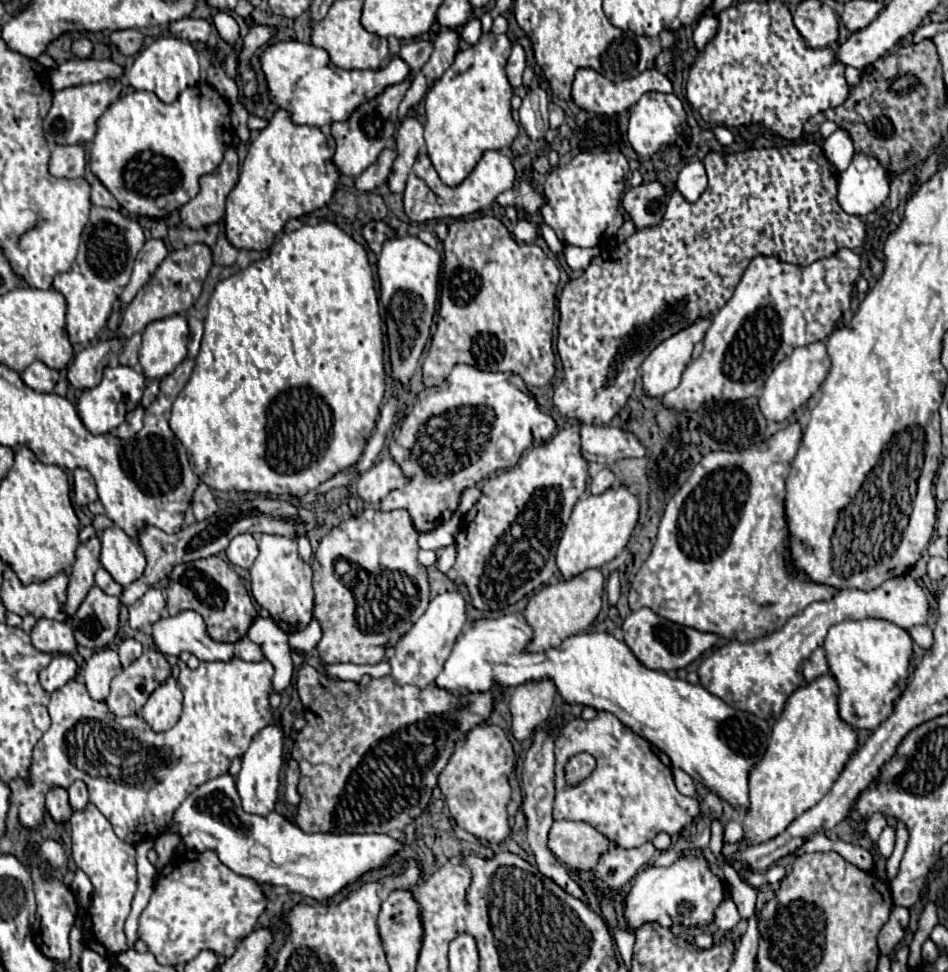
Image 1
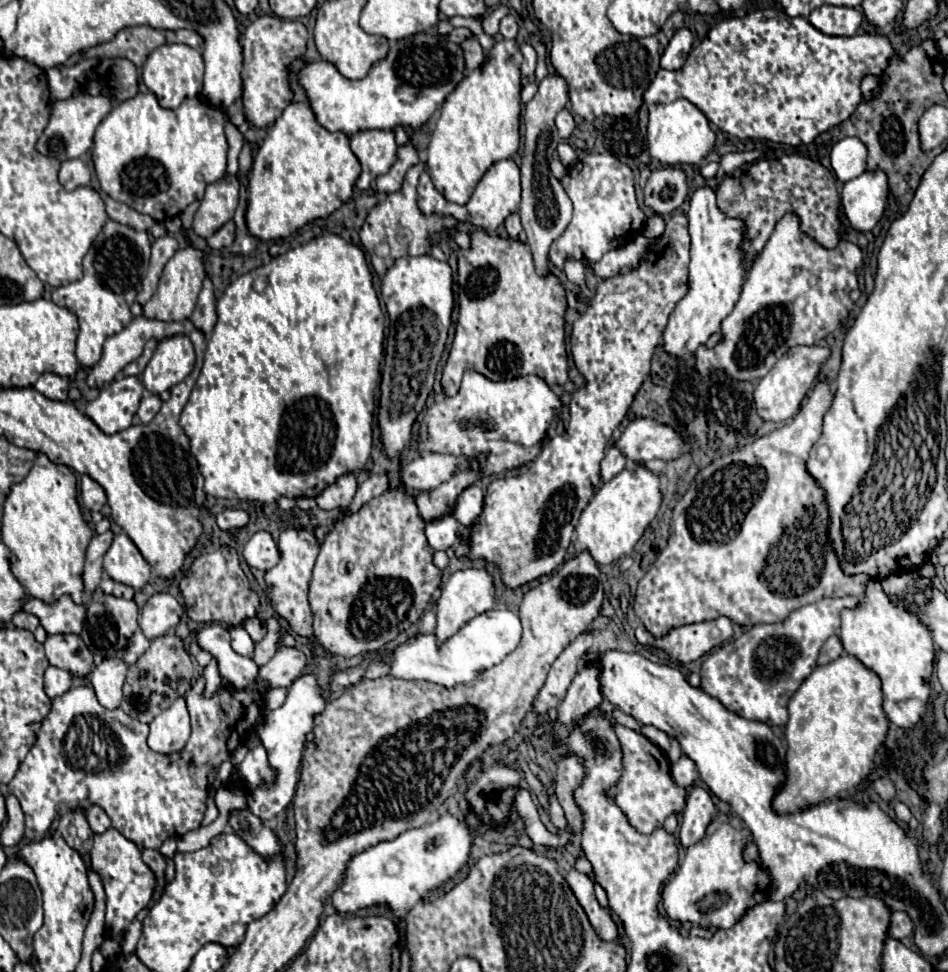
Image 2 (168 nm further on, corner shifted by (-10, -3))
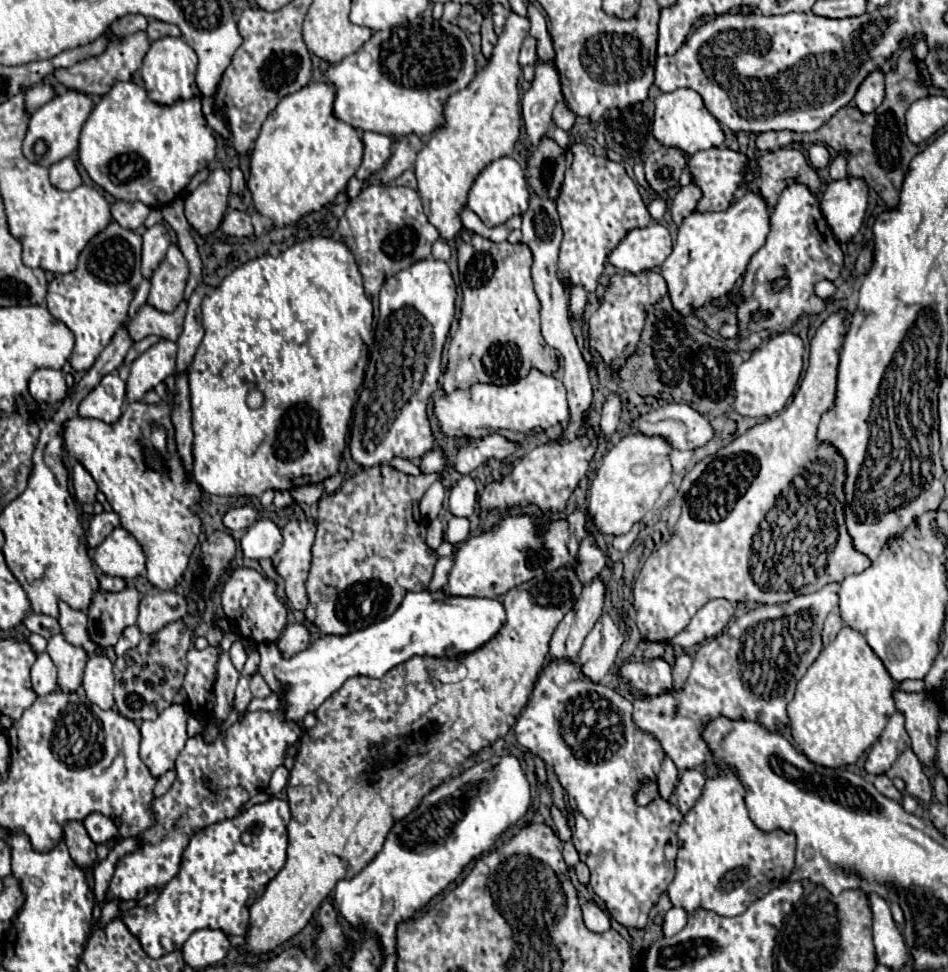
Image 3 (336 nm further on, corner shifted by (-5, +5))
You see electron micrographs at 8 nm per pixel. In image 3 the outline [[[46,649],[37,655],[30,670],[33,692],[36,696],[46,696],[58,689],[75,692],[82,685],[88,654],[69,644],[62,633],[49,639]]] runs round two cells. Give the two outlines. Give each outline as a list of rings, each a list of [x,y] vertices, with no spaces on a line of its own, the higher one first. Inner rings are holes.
[[[62,633],[49,639],[46,649],[57,668],[58,689],[66,693],[75,692],[82,685],[88,654],[83,648],[69,644]]]
[[[47,651],[37,655],[37,660],[31,667],[30,676],[36,696],[46,696],[54,690],[58,690],[57,668]]]

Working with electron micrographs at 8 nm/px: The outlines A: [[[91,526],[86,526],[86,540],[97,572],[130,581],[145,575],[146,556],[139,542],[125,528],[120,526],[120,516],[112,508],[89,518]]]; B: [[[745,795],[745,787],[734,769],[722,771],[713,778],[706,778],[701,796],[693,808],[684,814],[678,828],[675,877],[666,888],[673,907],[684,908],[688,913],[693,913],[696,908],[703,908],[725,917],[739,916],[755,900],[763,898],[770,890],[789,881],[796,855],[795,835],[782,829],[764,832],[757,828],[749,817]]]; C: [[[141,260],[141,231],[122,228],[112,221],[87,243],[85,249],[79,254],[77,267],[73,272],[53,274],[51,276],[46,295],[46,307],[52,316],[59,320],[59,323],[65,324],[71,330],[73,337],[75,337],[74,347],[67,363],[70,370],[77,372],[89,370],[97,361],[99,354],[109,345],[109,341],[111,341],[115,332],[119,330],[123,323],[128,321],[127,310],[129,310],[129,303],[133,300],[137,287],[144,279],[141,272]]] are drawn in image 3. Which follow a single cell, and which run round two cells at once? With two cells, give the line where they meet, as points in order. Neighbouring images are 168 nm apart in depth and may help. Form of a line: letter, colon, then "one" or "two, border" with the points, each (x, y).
A: two, border (119, 525), (105, 538), (92, 551)
B: one
C: one

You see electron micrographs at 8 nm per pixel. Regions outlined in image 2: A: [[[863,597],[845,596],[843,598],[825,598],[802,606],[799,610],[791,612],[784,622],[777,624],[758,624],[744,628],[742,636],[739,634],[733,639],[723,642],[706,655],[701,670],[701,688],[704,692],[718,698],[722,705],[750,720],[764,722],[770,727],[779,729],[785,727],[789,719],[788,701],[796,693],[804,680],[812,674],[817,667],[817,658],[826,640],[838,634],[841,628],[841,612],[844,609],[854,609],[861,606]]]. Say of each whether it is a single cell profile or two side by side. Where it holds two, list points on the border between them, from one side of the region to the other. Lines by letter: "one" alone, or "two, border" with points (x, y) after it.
A: one

